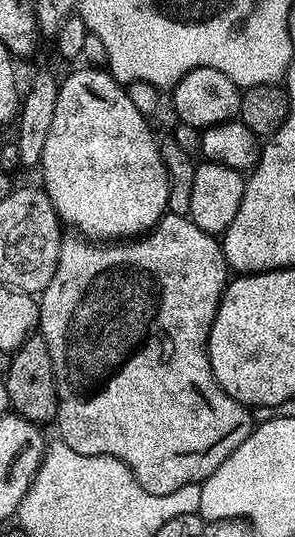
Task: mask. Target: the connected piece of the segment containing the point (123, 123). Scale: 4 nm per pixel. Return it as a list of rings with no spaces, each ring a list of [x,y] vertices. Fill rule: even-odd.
[[[84,67],[77,69],[66,81],[60,82],[57,98],[55,99],[55,115],[51,118],[51,131],[47,131],[47,144],[43,147],[43,155],[39,172],[41,172],[40,184],[43,186],[46,195],[51,199],[51,203],[57,208],[58,218],[62,222],[75,225],[80,234],[90,239],[131,239],[136,235],[147,233],[168,210],[168,175],[164,169],[163,159],[159,151],[158,138],[153,138],[153,133],[149,130],[146,114],[135,107],[129,98],[129,89],[120,81],[113,78],[113,74],[101,67]]]

